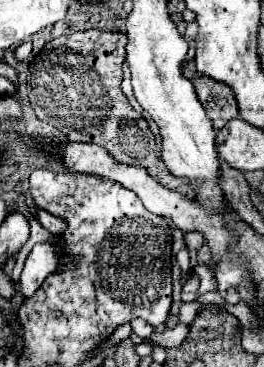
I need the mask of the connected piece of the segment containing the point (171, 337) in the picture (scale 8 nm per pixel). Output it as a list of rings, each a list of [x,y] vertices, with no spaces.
[[[179,323],[173,328],[166,328],[162,333],[153,333],[150,340],[167,349],[178,347],[189,332],[189,324]]]

